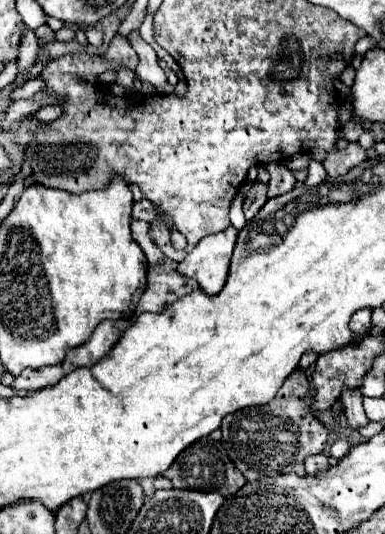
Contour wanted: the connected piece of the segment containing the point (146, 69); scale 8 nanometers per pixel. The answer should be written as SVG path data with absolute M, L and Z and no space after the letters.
M137 31L129 33L129 41L131 41L133 49L135 49L137 55L139 55L139 63L137 63L137 67L135 67L135 75L137 75L141 81L151 83L159 93L163 93L163 95L173 95L173 93L175 93L175 87L167 81L165 71L159 67L157 53L151 49L151 45L147 45Z

